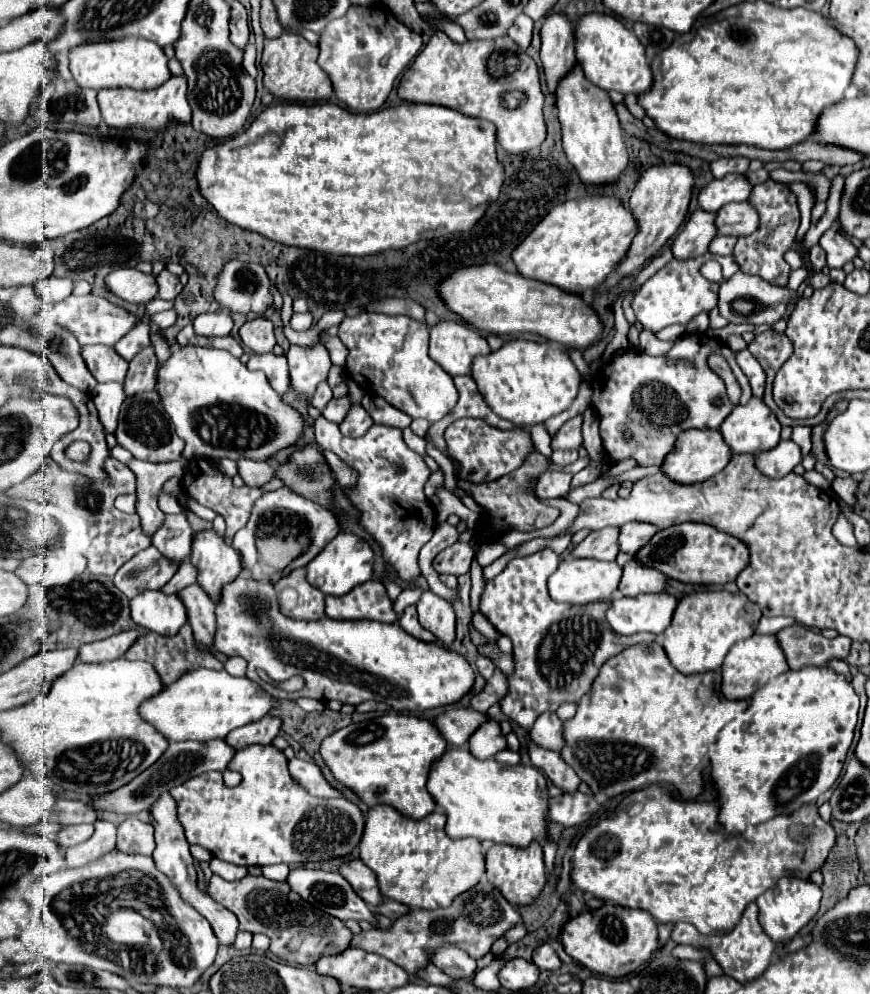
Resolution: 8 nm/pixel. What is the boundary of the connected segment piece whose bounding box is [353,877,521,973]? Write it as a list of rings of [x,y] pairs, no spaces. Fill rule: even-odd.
[[[485,877],[469,891],[461,893],[451,907],[445,909],[411,909],[405,917],[399,917],[391,927],[387,929],[369,929],[353,937],[353,945],[377,953],[383,957],[389,957],[393,963],[401,965],[407,973],[417,973],[419,969],[425,969],[431,963],[429,951],[441,949],[441,947],[459,947],[469,957],[481,959],[487,953],[491,953],[491,945],[505,935],[517,921],[519,913],[515,907],[511,907]]]

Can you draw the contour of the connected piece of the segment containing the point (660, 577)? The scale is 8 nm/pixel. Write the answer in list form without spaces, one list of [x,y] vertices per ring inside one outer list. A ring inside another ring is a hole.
[[[627,561],[623,567],[623,577],[619,591],[623,595],[635,597],[639,593],[663,593],[667,589],[667,577],[663,573],[657,573],[655,569],[645,569],[643,565],[637,565],[637,561]]]

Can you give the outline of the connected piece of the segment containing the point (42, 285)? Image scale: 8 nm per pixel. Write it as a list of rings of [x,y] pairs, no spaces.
[[[51,275],[37,283],[37,293],[45,303],[57,303],[73,293],[73,281]]]

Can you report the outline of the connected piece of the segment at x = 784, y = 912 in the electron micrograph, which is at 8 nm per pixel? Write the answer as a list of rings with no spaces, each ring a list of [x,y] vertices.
[[[781,879],[773,889],[767,889],[759,899],[759,923],[763,931],[775,941],[775,943],[789,943],[819,911],[821,905],[821,889],[811,883],[809,879]]]

